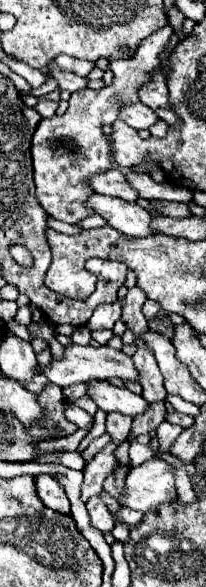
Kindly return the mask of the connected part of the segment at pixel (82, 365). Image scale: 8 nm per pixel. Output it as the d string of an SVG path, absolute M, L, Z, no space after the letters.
M70 344L70 346L64 348L64 356L62 358L54 358L52 356L48 366L40 366L38 364L36 366L36 374L44 374L52 384L58 384L62 388L66 388L70 384L86 382L86 380L110 380L110 378L138 382L138 372L134 368L132 358L126 356L122 350L114 350L114 348L108 348L108 346L92 348L92 346Z

